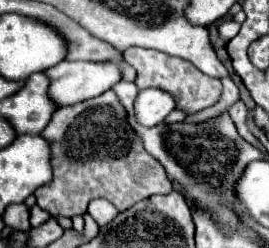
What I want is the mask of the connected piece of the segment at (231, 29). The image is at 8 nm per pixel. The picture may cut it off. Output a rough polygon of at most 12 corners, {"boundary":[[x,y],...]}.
{"boundary":[[233,20],[219,27],[220,37],[230,41],[238,34],[240,23]]}

